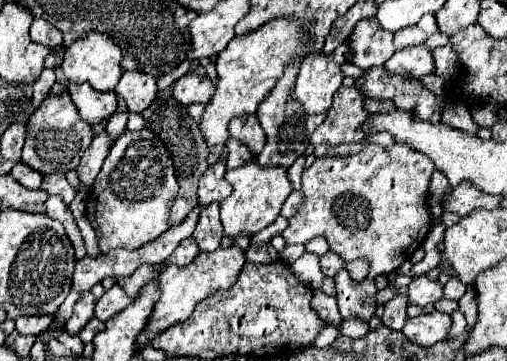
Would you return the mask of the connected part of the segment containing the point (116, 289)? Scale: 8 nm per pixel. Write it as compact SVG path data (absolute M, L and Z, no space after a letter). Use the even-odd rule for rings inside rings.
M114 285L112 289L108 289L100 301L96 301L96 309L94 309L94 317L98 317L100 321L108 321L112 315L120 313L124 307L128 307L132 303L132 297L128 297L124 293L124 289L120 285Z

